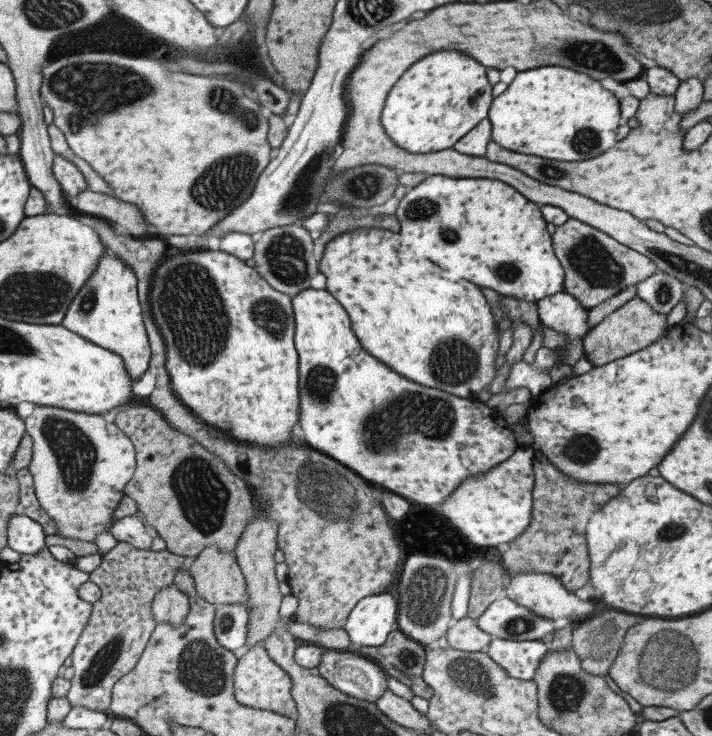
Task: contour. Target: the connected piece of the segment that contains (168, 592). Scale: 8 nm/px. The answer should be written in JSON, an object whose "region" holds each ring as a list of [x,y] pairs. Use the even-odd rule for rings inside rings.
{"region":[[[172,584],[156,594],[151,609],[157,624],[169,622],[173,626],[180,626],[188,614],[189,600],[176,585]]]}

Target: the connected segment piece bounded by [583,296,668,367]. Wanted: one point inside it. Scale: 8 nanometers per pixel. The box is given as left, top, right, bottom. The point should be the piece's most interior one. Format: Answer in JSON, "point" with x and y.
{"point":[635,326]}

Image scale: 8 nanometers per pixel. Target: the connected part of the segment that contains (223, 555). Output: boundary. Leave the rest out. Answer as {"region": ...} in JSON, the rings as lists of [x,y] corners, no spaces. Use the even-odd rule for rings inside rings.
{"region":[[[209,546],[191,560],[189,573],[198,596],[210,604],[240,603],[249,606],[246,579],[234,552]]]}

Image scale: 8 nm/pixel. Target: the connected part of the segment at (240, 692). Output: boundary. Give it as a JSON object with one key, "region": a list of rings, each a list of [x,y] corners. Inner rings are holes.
{"region":[[[252,646],[240,652],[233,682],[234,694],[240,704],[260,710],[271,710],[288,717],[297,712],[291,693],[292,685],[291,676],[270,658],[264,646]]]}

